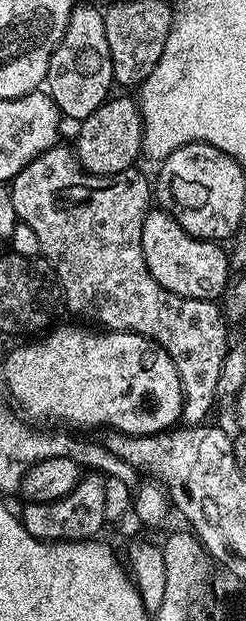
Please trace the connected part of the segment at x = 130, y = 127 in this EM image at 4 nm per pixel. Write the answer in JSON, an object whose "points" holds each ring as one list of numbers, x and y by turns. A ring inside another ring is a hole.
{"points":[[121,95,116,97,110,97,102,103,99,109,92,111,86,119,80,120,79,126,81,127,77,131,77,145,75,144,75,154,78,164,82,168,85,167,93,175,109,175,105,177,117,177,122,173,128,172,129,167,137,159,137,154,142,154,143,148,141,145,141,108,136,98,128,99,127,96]]}

